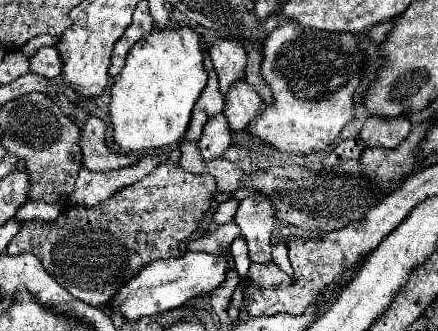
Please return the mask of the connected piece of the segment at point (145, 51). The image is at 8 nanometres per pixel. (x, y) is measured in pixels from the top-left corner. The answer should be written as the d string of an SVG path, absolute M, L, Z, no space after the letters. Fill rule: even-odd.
M179 23L171 31L151 31L131 47L123 71L113 79L109 103L113 141L121 153L151 153L183 141L191 109L207 83L199 45L197 29Z

